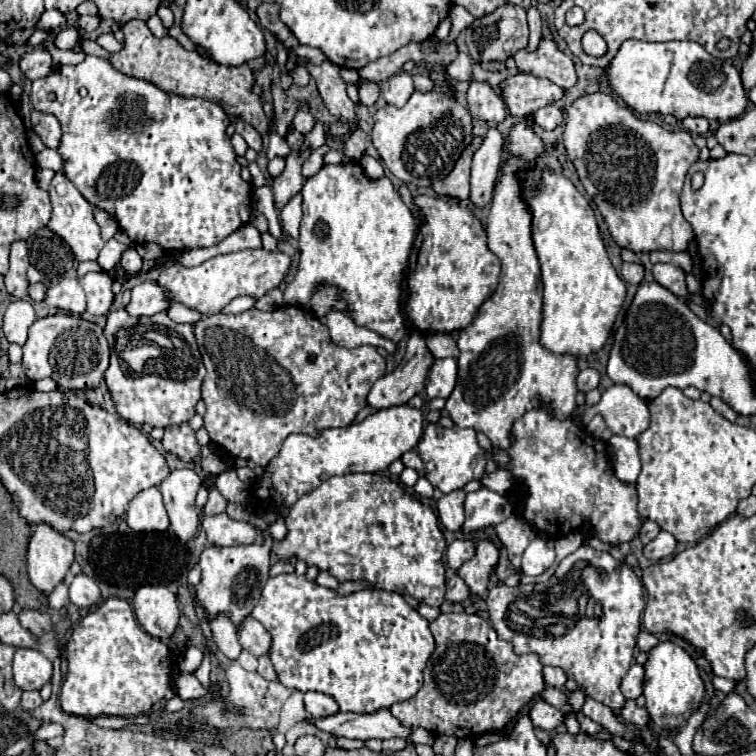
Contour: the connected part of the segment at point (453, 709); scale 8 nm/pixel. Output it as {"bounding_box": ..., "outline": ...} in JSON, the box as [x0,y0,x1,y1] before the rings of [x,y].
{"bounding_box":[391,612,543,738],"outline":[[[441,612],[429,624],[435,636],[435,652],[431,654],[427,668],[425,668],[425,682],[419,694],[409,698],[407,702],[397,702],[391,706],[391,714],[405,726],[421,726],[435,736],[447,734],[455,738],[473,738],[481,732],[501,732],[527,704],[533,696],[541,692],[543,686],[543,664],[537,654],[517,654],[513,644],[499,638],[489,620],[481,618],[479,614],[465,614],[465,612]]]}

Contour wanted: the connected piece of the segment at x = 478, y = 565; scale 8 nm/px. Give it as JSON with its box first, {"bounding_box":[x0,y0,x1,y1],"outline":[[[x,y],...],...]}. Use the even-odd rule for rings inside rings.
{"bounding_box":[457,538,499,596],"outline":[[[479,538],[475,542],[475,556],[467,560],[457,574],[467,582],[469,590],[477,596],[483,596],[487,592],[489,574],[499,562],[499,548],[489,538]]]}

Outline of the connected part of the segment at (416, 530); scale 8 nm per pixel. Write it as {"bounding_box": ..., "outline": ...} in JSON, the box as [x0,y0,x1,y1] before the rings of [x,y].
{"bounding_box":[273,474,445,606],"outline":[[[343,474],[325,480],[313,492],[301,496],[287,512],[287,538],[273,542],[273,552],[281,558],[303,558],[319,570],[329,570],[339,582],[369,580],[387,592],[409,594],[429,606],[445,602],[445,568],[443,552],[445,538],[439,530],[437,516],[431,506],[403,490],[403,486],[385,474]]]}

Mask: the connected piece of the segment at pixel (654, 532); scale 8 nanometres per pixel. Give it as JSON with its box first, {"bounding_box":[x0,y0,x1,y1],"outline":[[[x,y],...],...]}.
{"bounding_box":[641,520,661,544],"outline":[[[645,520],[643,522],[643,526],[641,526],[641,542],[643,544],[649,544],[651,540],[655,540],[657,536],[659,536],[659,532],[661,532],[661,528],[655,524],[655,522],[651,522],[651,520]]]}

